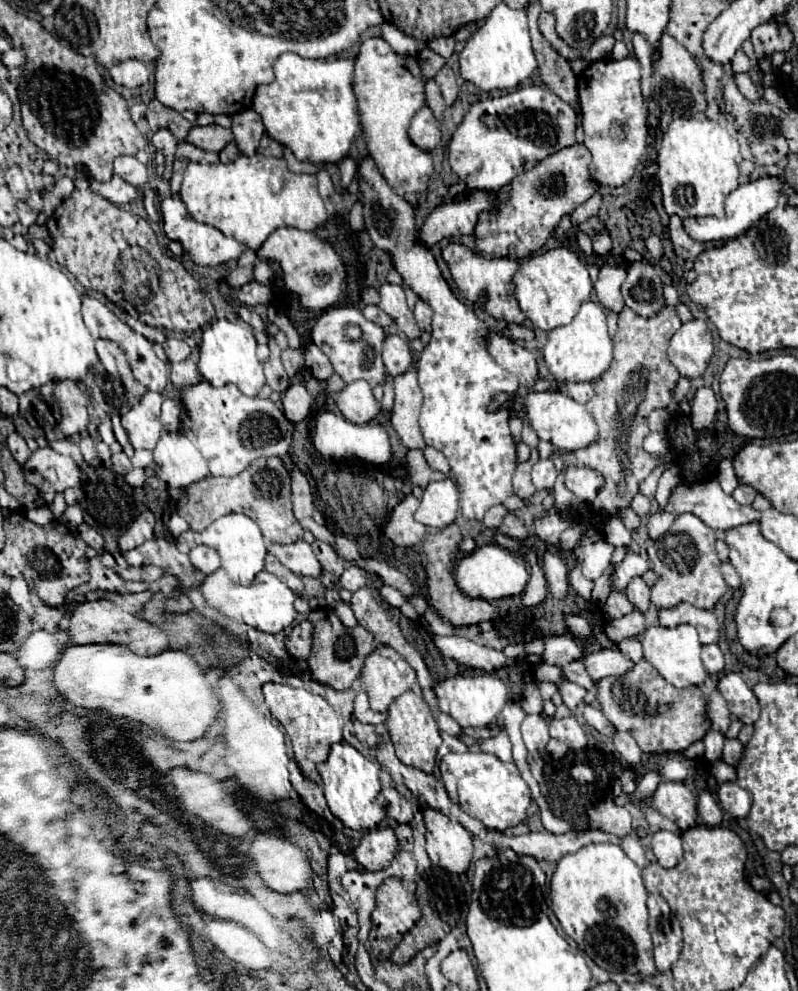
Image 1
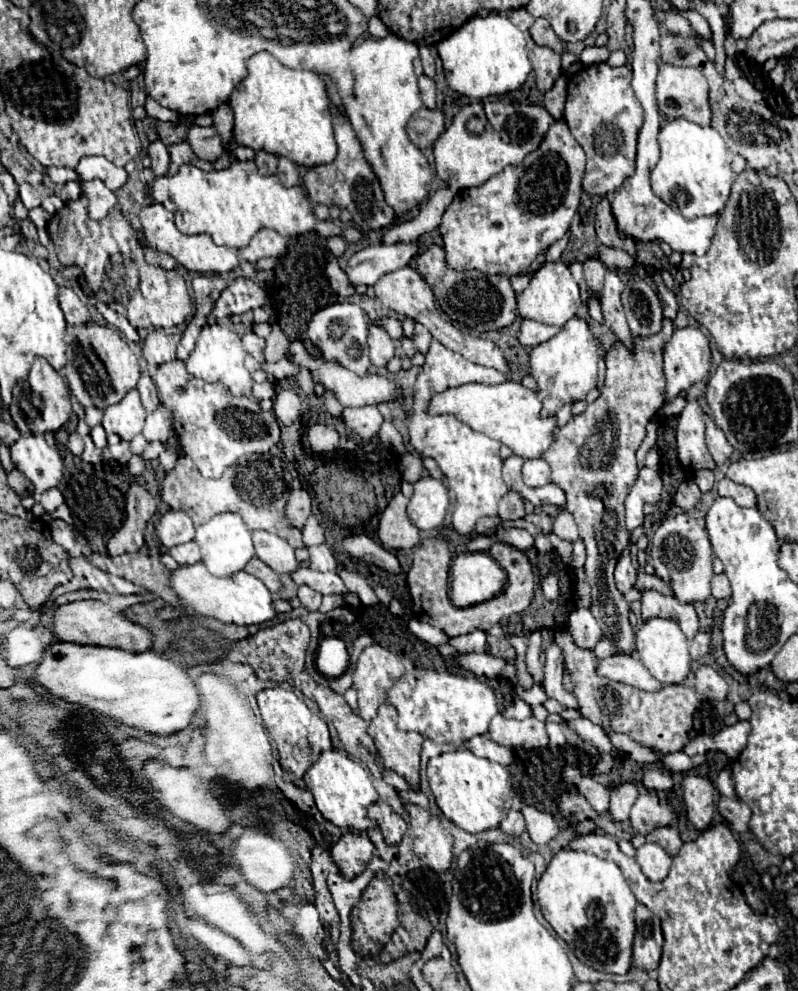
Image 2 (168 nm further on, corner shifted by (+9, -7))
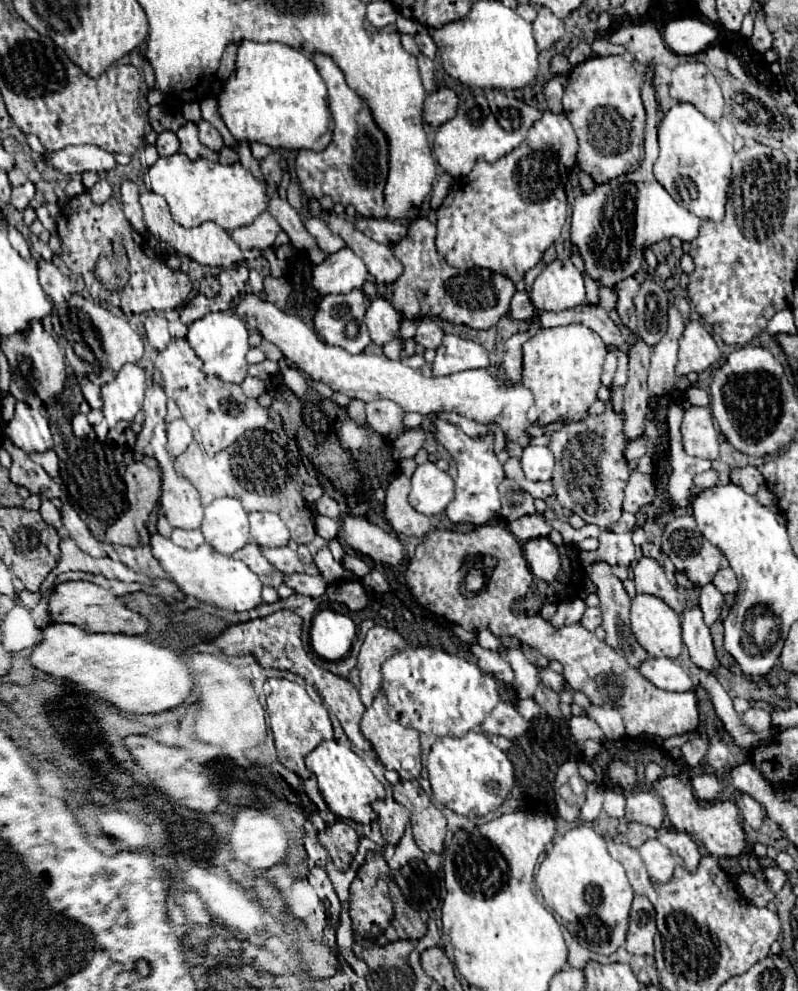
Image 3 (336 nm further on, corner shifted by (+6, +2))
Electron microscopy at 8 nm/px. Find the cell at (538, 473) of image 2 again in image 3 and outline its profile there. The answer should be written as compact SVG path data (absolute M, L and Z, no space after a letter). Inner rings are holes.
M529 445L529 447L523 449L521 465L523 465L523 471L525 471L527 479L531 479L531 481L549 481L555 459L553 459L553 453L551 453L549 447Z

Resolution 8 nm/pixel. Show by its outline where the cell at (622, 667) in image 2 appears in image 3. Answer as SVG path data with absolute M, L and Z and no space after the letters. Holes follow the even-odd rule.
M649 657L635 669L659 689L665 689L665 691L689 691L689 689L695 689L689 675L673 659L667 659L667 657L653 659L653 657Z

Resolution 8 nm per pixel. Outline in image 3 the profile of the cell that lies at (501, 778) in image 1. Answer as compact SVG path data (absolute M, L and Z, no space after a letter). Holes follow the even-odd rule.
M469 731L465 737L443 737L439 739L427 757L429 781L437 801L441 801L447 809L455 811L457 815L475 819L483 817L501 807L505 797L511 793L515 775L513 765L507 755L497 749L487 735Z

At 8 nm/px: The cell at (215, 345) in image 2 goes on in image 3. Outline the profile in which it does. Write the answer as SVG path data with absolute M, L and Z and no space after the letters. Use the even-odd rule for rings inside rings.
M233 311L207 313L203 319L197 319L195 323L191 323L189 333L187 333L187 341L191 349L203 361L203 371L207 375L217 375L219 379L227 383L243 383L243 379L247 377L247 367L249 367L245 359L249 351L247 337L249 337L247 325Z

